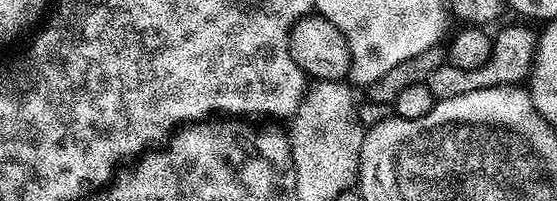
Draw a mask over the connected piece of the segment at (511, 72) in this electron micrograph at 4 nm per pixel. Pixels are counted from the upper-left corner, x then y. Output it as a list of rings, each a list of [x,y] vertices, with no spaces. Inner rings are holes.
[[[507,27],[497,35],[497,58],[492,57],[485,65],[481,65],[481,69],[457,69],[444,61],[437,69],[433,69],[433,73],[429,73],[427,88],[438,101],[449,97],[465,97],[465,93],[473,93],[477,89],[514,87],[530,80],[532,68],[536,65],[536,48],[536,32],[534,35],[527,27]]]

